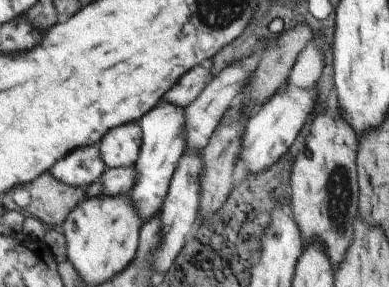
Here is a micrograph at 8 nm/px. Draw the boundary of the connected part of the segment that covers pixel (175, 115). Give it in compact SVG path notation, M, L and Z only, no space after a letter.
M167 100L152 107L137 122L141 130L142 145L133 164L136 171L135 185L127 195L136 205L138 216L143 223L159 210L159 205L164 200L171 176L184 152L186 145L184 126L186 123L184 109L181 106L169 103Z

